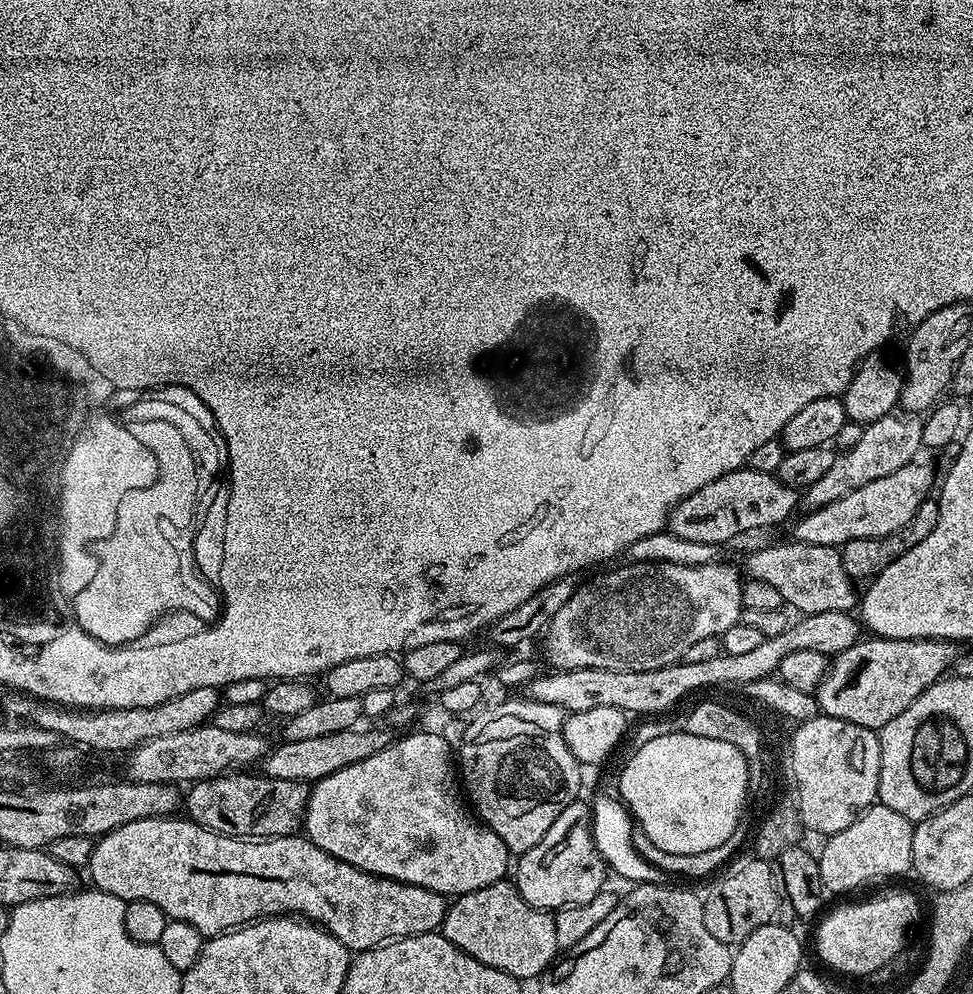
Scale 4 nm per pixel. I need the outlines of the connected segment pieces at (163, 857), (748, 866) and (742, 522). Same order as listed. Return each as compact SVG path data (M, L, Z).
M155 816L154 818L138 818L138 822L126 822L126 826L118 826L118 830L110 830L106 835L99 837L92 845L92 857L86 869L87 875L92 875L92 880L99 891L106 894L114 894L122 901L145 900L154 902L158 910L162 910L169 920L178 922L190 922L194 930L198 930L205 938L220 936L224 932L233 931L245 924L253 923L261 917L286 916L295 914L313 924L322 925L327 932L338 942L342 942L353 953L365 952L368 948L375 948L377 944L397 939L402 936L421 936L427 932L435 932L443 925L445 897L439 896L434 890L426 890L422 886L403 884L397 880L388 880L384 876L375 876L369 872L358 870L314 846L314 842L300 834L290 836L274 836L271 838L241 838L239 836L222 836L219 832L211 832L200 824L187 818L176 816Z
M755 854L744 855L737 855L702 892L706 930L710 930L710 934L714 934L714 938L718 938L718 942L729 946L739 946L745 938L750 934L754 934L754 930L758 930L764 924L773 923L778 916L782 895L781 889L778 887L778 876L773 865L769 861L761 860Z
M745 466L730 474L722 474L722 478L714 478L714 482L706 482L702 490L694 490L694 494L682 498L682 502L678 502L668 513L666 528L678 538L686 538L690 542L723 546L727 540L732 540L743 532L756 532L759 528L772 528L775 524L782 523L795 510L796 504L798 508L797 489L786 486L786 482L779 480L773 473Z

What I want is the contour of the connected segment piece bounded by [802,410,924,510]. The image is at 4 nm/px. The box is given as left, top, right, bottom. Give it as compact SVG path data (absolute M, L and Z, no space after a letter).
M897 411L891 416L878 418L878 422L863 425L864 433L858 444L843 449L837 455L834 466L814 486L803 489L802 504L805 509L821 508L846 494L850 490L859 490L878 478L886 478L886 474L894 474L894 470L902 470L902 466L913 463L922 452L923 419L919 415Z

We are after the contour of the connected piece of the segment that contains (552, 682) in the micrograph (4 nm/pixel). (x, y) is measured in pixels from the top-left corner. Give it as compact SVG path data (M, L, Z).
M851 611L823 612L822 614L810 614L809 616L801 615L799 620L791 621L788 628L782 630L782 634L764 637L762 646L758 646L746 654L734 654L733 656L721 654L710 658L710 662L690 662L689 664L681 662L671 664L665 668L659 668L658 670L646 670L645 672L590 670L589 668L570 670L569 672L548 670L545 676L543 674L533 676L527 684L523 685L522 692L529 700L553 704L563 708L565 713L568 714L581 712L582 710L594 710L594 706L614 706L626 714L633 714L632 712L658 712L654 714L664 714L668 712L667 708L674 707L683 696L688 696L691 692L698 691L699 688L708 688L711 684L740 684L740 686L747 686L754 680L767 680L773 674L779 673L782 658L786 658L786 654L794 654L794 650L818 650L818 654L834 658L840 652L850 650L850 646L854 646L861 639L861 621Z

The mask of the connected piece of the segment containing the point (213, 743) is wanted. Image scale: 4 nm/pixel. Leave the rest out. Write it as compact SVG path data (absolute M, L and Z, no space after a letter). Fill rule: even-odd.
M214 722L201 724L199 728L182 730L178 734L162 734L162 738L150 738L127 753L126 776L134 782L184 786L189 782L222 776L233 770L244 770L240 768L246 767L247 764L259 765L270 751L267 738L260 735L259 731L218 730Z

